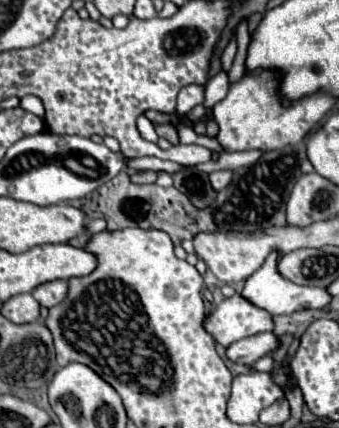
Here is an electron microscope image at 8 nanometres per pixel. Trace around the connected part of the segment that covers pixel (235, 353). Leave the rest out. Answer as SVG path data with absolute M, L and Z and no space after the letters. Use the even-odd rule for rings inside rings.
M258 333L254 337L246 337L236 341L226 349L230 361L254 365L260 357L274 353L280 347L280 339L274 333Z

